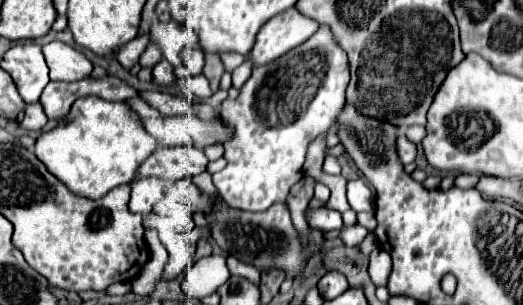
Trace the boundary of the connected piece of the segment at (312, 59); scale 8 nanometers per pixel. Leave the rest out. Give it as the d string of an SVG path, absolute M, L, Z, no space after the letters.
M321 25L311 39L291 49L291 53L279 57L279 61L271 61L267 65L259 65L259 69L253 69L253 75L241 87L239 97L235 101L225 99L221 103L221 117L227 121L227 125L235 127L235 137L225 143L225 159L229 163L223 171L213 173L213 185L229 207L265 211L273 203L283 203L287 199L289 189L303 177L301 167L305 161L307 145L315 137L323 135L341 113L345 105L347 83L347 53L335 45L335 39L331 37L331 29L327 29L327 25Z

